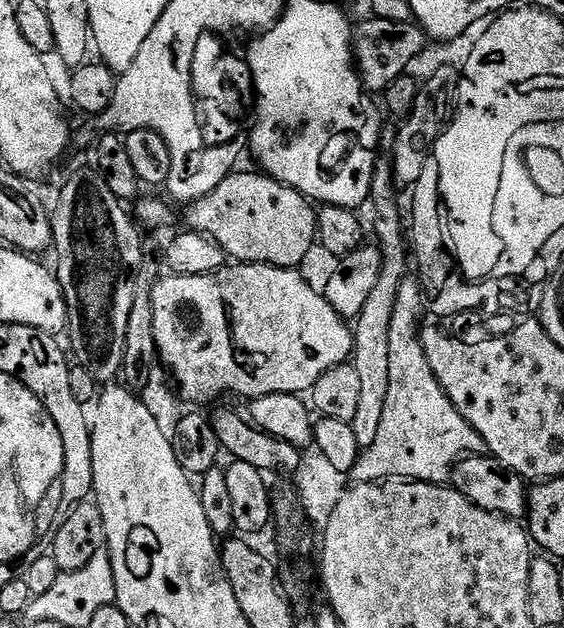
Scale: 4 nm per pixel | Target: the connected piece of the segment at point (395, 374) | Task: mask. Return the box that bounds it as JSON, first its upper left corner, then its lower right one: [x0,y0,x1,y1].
[351,274,486,484]

